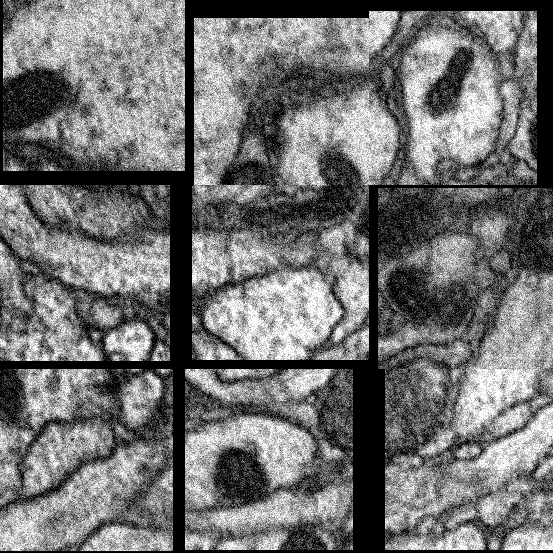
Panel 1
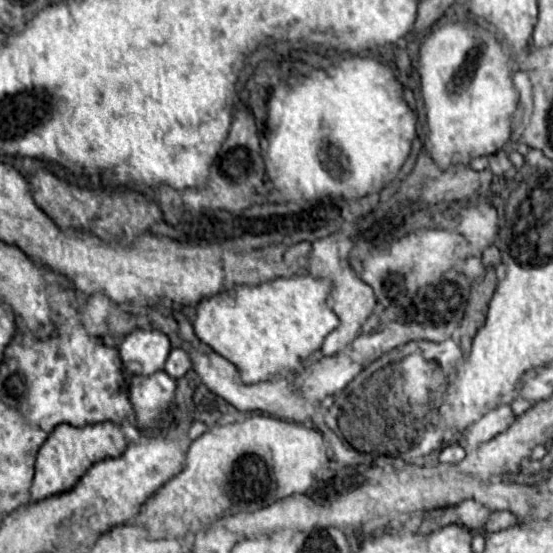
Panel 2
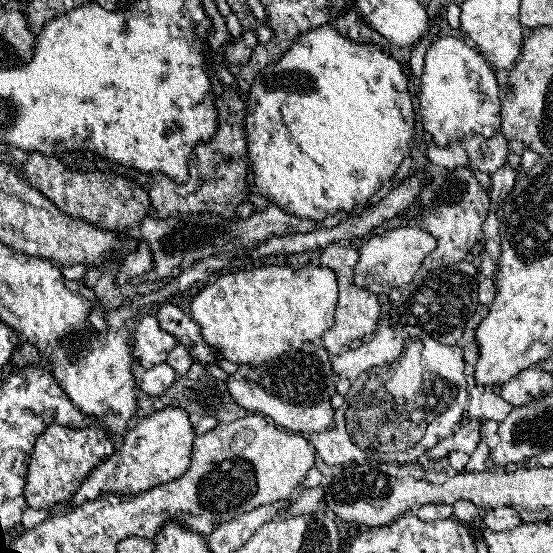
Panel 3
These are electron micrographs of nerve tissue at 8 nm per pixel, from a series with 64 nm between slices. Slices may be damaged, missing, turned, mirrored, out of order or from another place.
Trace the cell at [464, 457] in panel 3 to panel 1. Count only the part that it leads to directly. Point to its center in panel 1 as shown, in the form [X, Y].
[470, 451]

